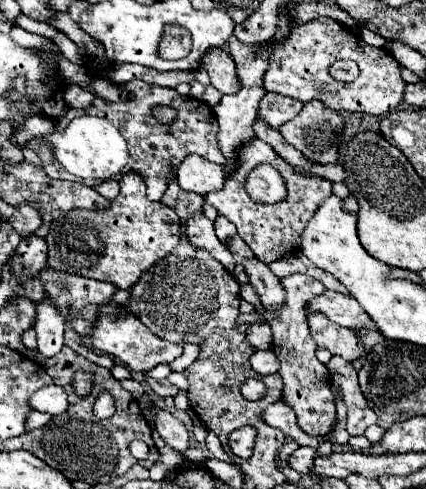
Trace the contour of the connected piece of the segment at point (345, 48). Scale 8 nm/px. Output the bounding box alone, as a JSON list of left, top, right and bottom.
[262,17,406,115]

